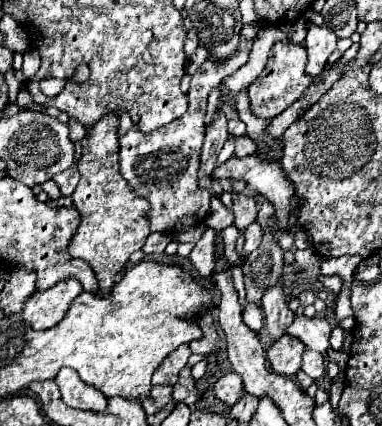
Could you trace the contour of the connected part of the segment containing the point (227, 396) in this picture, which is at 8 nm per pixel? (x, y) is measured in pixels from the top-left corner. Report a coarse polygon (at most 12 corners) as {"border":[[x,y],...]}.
{"border":[[238,373],[218,379],[214,391],[232,407],[242,397],[244,385]]}

